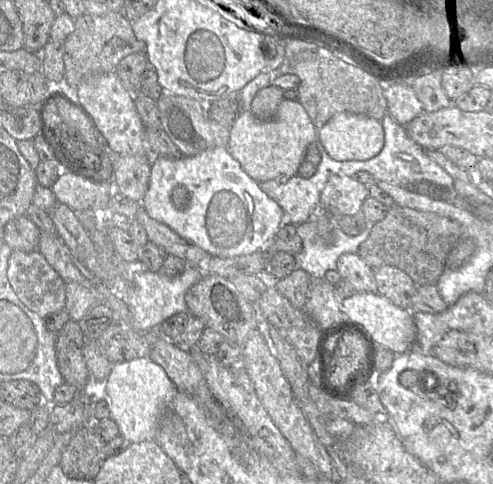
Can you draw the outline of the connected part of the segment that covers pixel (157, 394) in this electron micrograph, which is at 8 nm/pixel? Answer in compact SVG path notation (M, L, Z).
M144 357L113 363L99 395L109 400L110 418L118 425L120 435L130 443L139 443L155 440L163 407L176 391L165 370L149 357Z

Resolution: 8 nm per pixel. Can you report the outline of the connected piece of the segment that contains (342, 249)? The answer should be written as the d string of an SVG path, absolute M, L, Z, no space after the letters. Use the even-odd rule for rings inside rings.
M312 221L296 225L296 232L303 243L302 251L294 255L296 267L306 271L312 278L324 278L327 271L337 269L337 260L342 254L358 253L373 224L367 221L366 228L355 236L346 235L334 224L334 241L331 244L318 236Z

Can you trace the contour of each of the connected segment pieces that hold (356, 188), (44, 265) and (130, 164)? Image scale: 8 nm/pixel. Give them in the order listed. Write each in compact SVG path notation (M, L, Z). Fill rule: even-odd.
M331 176L320 195L319 206L331 216L355 215L369 196L369 186L352 176Z
M13 250L8 260L7 277L20 301L41 318L65 309L66 283L38 250Z
M118 155L114 163L115 190L125 197L141 202L150 180L149 158L136 155Z

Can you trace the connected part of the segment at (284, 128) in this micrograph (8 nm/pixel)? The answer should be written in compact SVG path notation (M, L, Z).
M284 98L273 119L262 121L250 111L242 111L230 127L227 150L243 170L257 183L298 174L307 147L317 139L318 131L299 101Z

